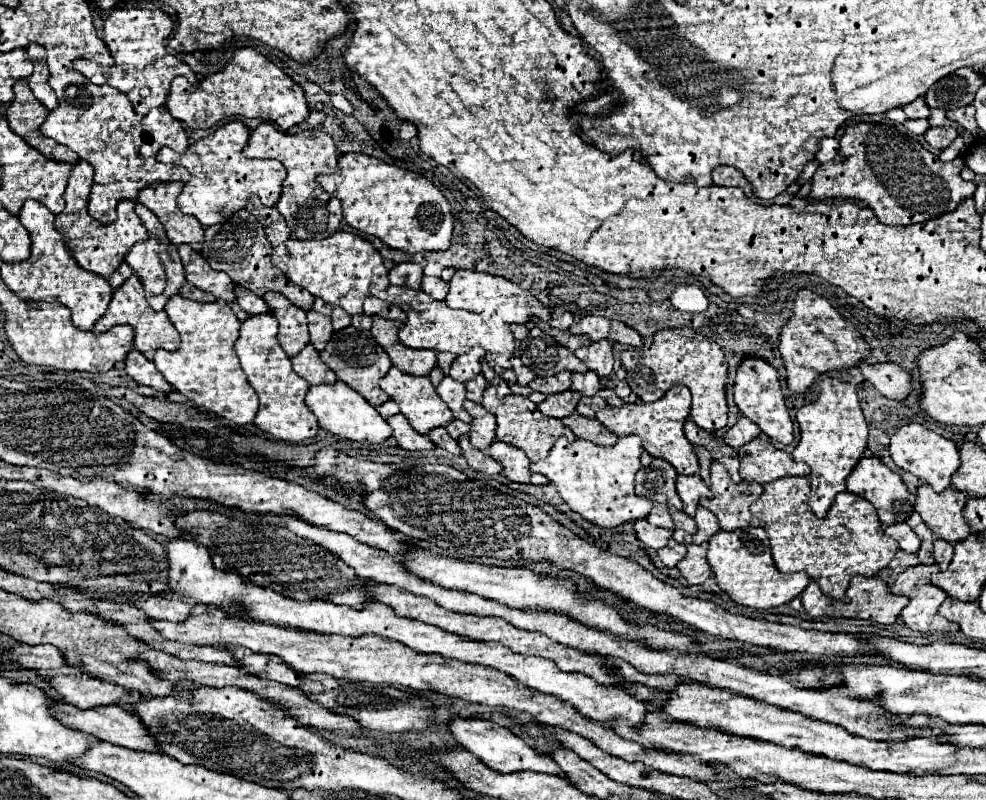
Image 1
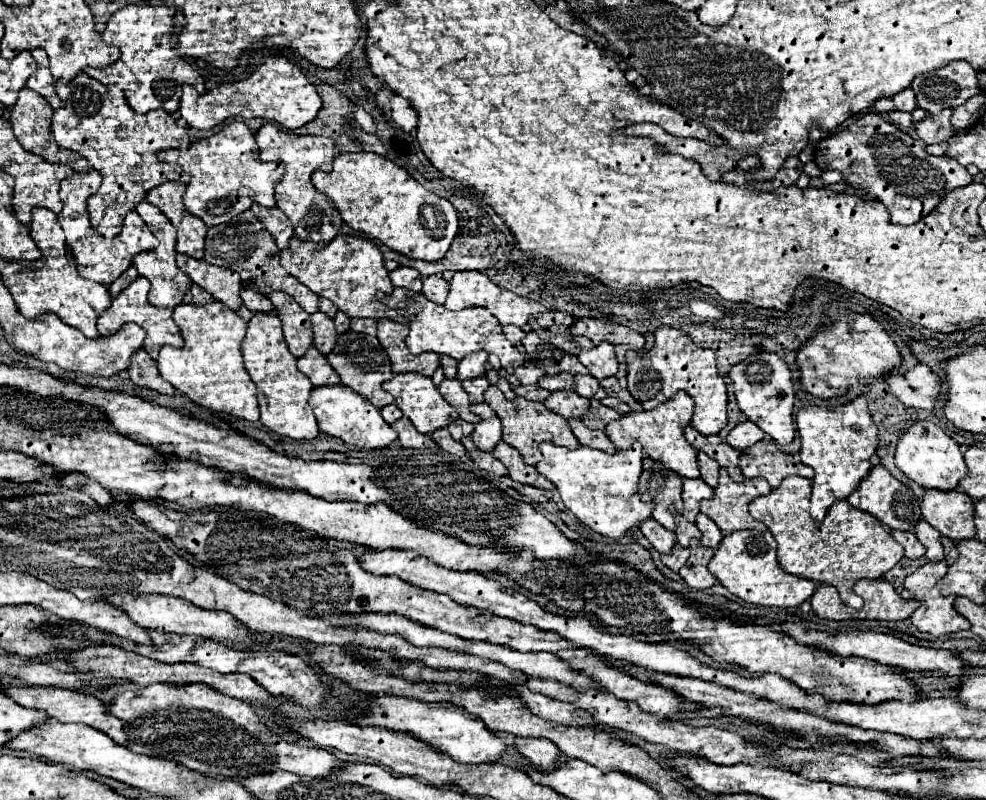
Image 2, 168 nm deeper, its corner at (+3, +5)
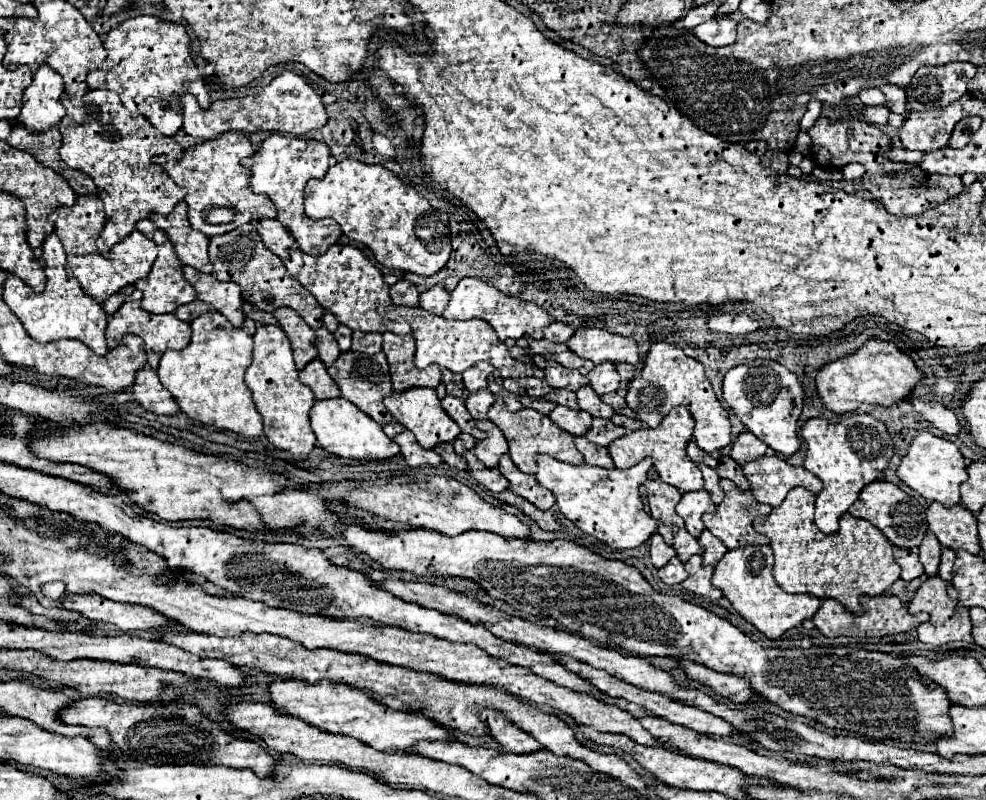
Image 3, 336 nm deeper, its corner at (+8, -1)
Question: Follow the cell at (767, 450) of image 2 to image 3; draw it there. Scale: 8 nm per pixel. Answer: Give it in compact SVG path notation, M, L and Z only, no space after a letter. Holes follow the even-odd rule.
M764 455L756 461L748 461L742 469L756 501L770 507L780 505L794 487L804 487L814 495L822 491L822 481L814 473L804 467L788 465L778 455Z

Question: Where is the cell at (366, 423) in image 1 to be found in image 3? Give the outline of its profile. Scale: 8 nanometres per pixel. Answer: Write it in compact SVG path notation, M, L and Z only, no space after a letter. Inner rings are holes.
M342 397L316 401L314 407L310 409L310 425L316 433L318 445L324 451L344 457L344 459L382 461L382 459L390 459L400 453L400 447L390 437L386 437L382 427L372 417L368 417L356 405L352 405L350 401L346 401Z

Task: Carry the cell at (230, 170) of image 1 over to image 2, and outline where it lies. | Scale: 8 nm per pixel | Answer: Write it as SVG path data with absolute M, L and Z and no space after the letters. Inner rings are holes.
M233 119L219 133L201 139L201 141L195 141L185 151L168 149L158 151L155 155L161 163L175 165L177 173L183 173L183 179L187 181L187 183L183 183L186 187L185 195L183 195L185 209L189 213L197 215L199 219L203 219L205 225L209 225L209 227L219 225L219 223L229 223L235 215L249 209L253 205L251 201L257 201L263 207L275 207L275 183L279 183L279 179L283 179L283 163L263 163L259 159L259 149L257 149L255 137L243 121Z

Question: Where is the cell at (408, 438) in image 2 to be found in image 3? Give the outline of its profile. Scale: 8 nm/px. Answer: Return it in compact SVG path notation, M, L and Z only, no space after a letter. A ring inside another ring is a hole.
M402 431L400 435L394 437L394 441L400 445L402 457L406 459L406 463L410 467L424 467L424 465L440 465L442 463L442 457L436 451L420 447L410 431Z

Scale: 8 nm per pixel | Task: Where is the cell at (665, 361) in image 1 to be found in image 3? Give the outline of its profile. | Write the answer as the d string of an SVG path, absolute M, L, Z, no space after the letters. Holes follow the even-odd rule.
M670 343L650 345L650 351L644 361L644 369L630 383L626 401L628 401L628 407L638 415L638 419L648 427L656 427L668 415L668 411L672 407L684 405L696 421L694 441L706 453L724 449L726 445L732 443L732 429L730 429L730 421L728 421L728 411L722 407L718 397L714 395L712 385L706 379L702 363L692 357L686 357L682 353L682 349L678 349L676 345L670 345Z

